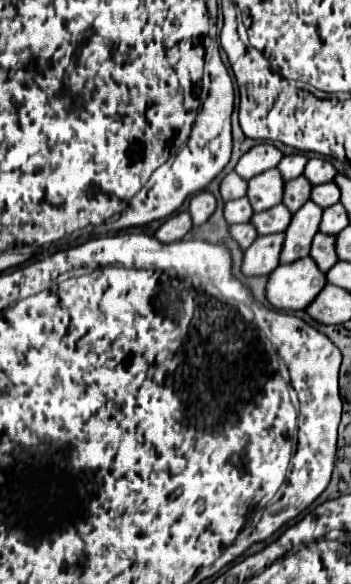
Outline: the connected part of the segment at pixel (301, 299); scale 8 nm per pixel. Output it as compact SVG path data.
M304 257L288 265L278 265L268 275L266 299L276 309L298 311L310 305L324 285L324 273L316 269L310 257Z

